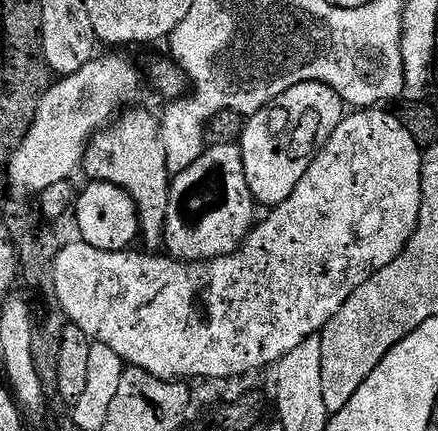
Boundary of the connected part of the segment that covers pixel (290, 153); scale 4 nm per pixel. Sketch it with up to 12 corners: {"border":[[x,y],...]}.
{"border":[[298,83],[238,144],[255,204],[285,201],[345,116]]}

